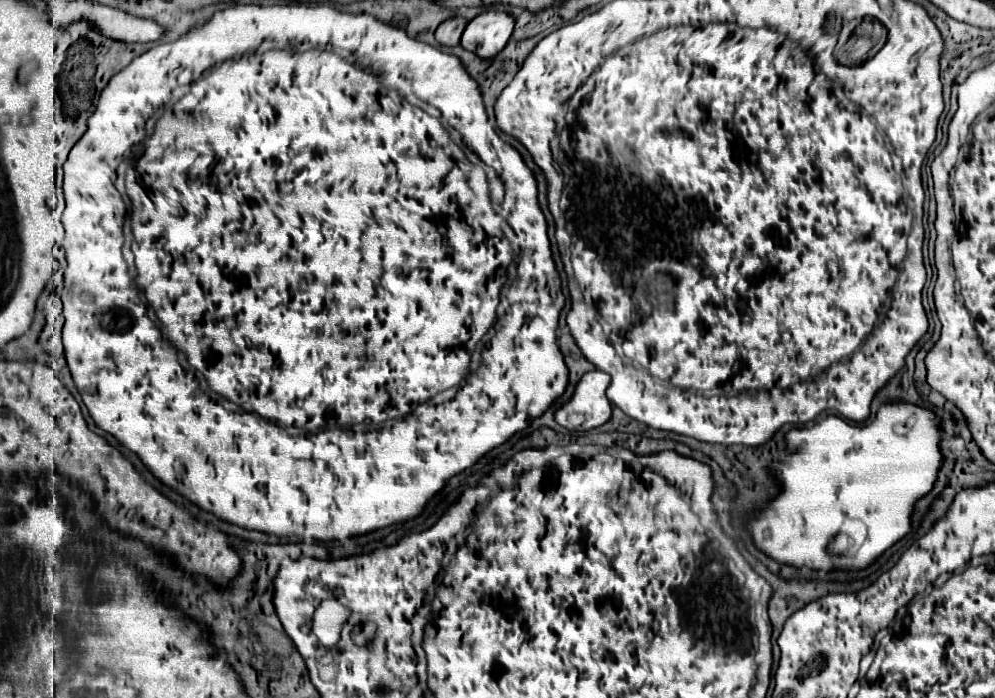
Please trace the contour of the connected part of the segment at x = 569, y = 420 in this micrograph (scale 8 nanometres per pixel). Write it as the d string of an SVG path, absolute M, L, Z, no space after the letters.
M589 371L581 377L573 397L555 411L555 421L569 431L589 431L609 421L611 403L605 395L611 379L603 371Z

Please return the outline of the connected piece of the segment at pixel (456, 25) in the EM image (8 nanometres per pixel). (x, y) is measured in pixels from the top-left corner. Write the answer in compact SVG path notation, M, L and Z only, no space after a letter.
M453 17L453 19L447 19L443 21L437 31L435 31L435 39L441 43L441 45L449 45L449 47L455 47L459 45L459 39L461 39L461 33L465 31L467 27L467 21L463 17Z

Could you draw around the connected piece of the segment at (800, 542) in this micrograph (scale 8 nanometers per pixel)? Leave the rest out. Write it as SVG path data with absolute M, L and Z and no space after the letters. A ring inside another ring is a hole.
M907 403L883 405L875 421L865 429L851 427L847 423L837 423L837 417L829 415L821 423L791 429L787 433L787 441L791 445L789 453L771 465L771 469L777 473L781 481L783 491L781 495L777 495L777 499L771 501L771 505L763 513L757 513L751 519L749 529L753 533L755 545L761 551L765 551L779 563L797 567L803 567L803 559L819 569L863 569L871 565L887 547L891 547L903 535L909 533L911 529L909 519L913 513L913 505L919 497L931 491L937 479L937 471L941 467L941 451L939 451L941 429L935 417L927 409L919 409ZM847 519L859 519L867 525L869 533L865 541L853 555L851 551L843 555L829 553L827 551L829 541L841 531Z

